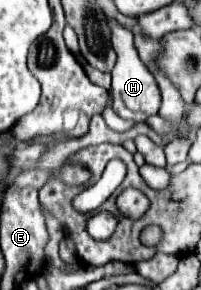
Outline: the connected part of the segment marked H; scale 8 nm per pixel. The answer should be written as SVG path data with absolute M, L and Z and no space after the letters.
M110 23L110 27L112 27L112 47L118 57L118 61L112 69L112 99L114 99L112 107L120 117L142 123L142 121L146 121L146 117L158 113L160 89L158 89L154 75L148 71L148 67L144 67L144 63L138 57L138 51L136 51L134 39L132 39L134 33L118 23Z

